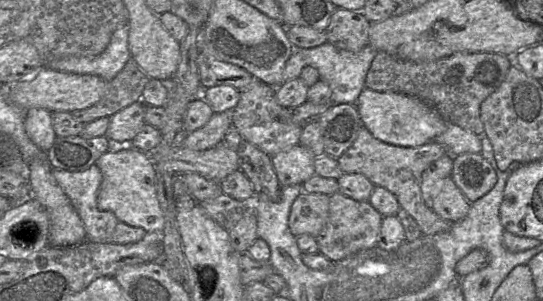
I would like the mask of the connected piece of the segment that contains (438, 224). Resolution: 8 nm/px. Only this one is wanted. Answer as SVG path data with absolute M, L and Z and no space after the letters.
M362 126L356 140L337 160L344 173L363 174L374 186L389 190L395 195L401 208L416 220L423 235L434 235L448 231L453 223L441 218L432 210L430 203L422 197L420 184L422 173L431 163L445 154L447 154L446 147L435 141L419 147L396 146L380 141Z

